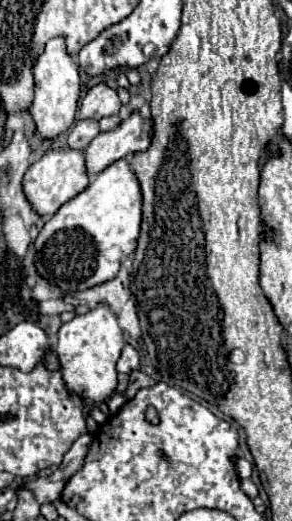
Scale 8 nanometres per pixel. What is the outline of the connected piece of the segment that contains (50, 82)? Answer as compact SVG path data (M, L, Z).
M57 37L47 41L45 51L39 55L35 67L33 67L34 77L34 99L29 107L29 113L37 125L37 133L43 139L55 139L59 133L67 131L75 119L77 111L77 99L79 99L79 67L75 59L67 53L65 47L65 37Z

